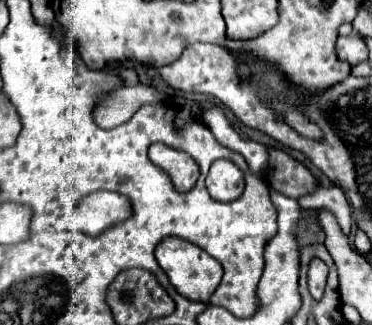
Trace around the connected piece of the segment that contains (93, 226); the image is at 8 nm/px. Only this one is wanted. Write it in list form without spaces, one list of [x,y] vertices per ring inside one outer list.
[[[99,190],[89,196],[85,196],[75,214],[73,220],[77,228],[87,236],[99,236],[107,228],[111,228],[115,222],[123,222],[131,218],[131,204],[129,198],[119,192],[107,192]]]

